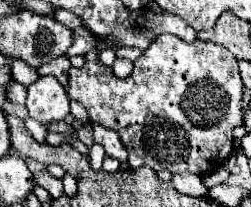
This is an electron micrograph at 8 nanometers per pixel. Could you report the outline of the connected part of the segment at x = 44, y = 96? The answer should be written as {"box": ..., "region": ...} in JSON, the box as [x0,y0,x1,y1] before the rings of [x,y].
{"box":[25,76,69,126],"region":[[[43,76],[27,88],[25,108],[31,118],[39,120],[43,126],[49,126],[69,114],[69,98],[57,78]]]}

